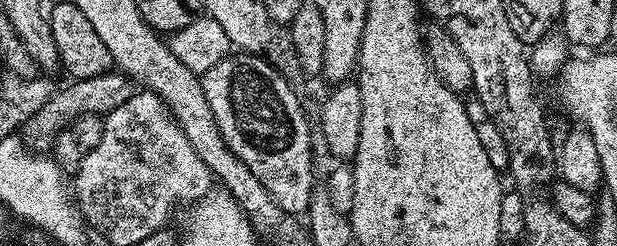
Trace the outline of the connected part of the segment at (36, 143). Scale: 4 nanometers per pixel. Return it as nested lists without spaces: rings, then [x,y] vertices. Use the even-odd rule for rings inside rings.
[[[112,71],[93,75],[93,79],[84,81],[75,79],[64,87],[56,88],[51,97],[51,101],[45,103],[43,107],[32,118],[30,118],[21,128],[21,136],[30,148],[36,151],[47,151],[54,146],[55,136],[65,127],[69,127],[77,118],[84,117],[90,113],[105,115],[109,111],[117,111],[121,103],[125,103],[137,92],[136,82],[132,81],[125,73]]]

